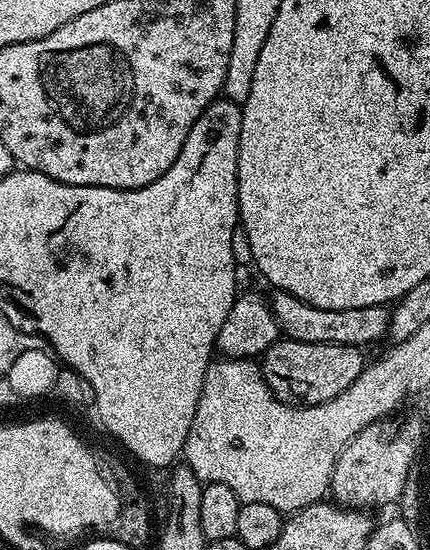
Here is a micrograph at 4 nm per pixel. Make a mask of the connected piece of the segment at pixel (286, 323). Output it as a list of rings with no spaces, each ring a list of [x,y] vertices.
[[[274,292],[271,297],[273,314],[277,326],[288,340],[299,343],[335,343],[336,345],[355,345],[366,347],[372,341],[384,338],[389,332],[389,305],[375,307],[347,307],[346,309],[324,309],[311,307],[290,293]]]

